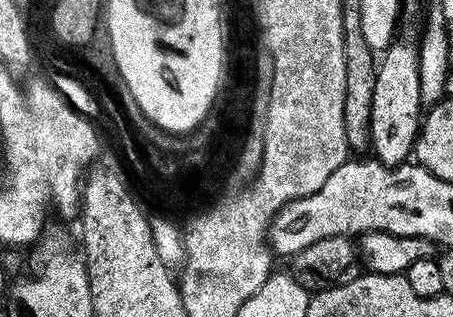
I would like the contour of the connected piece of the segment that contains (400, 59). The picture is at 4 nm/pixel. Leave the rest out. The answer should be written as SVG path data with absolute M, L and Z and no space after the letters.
M393 40L379 58L374 83L374 103L372 104L370 149L376 152L373 153L375 160L389 167L405 164L413 156L416 134L420 131L422 120L419 51L413 42L411 45L408 41L400 40Z

